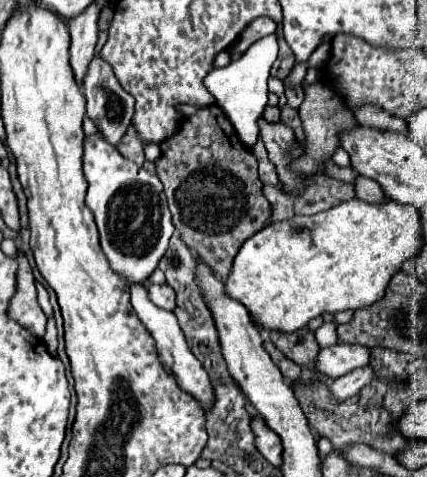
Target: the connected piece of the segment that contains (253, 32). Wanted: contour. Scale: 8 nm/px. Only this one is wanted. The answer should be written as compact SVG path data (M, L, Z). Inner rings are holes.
M260 16L260 18L256 18L254 22L248 24L248 28L240 34L238 42L230 48L230 52L232 52L232 54L244 54L254 42L258 42L260 38L264 38L264 36L268 36L268 34L274 34L274 32L276 32L276 22L272 22L272 20L266 18L266 16Z

